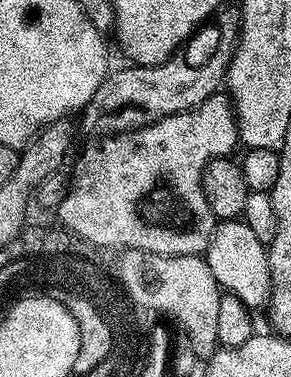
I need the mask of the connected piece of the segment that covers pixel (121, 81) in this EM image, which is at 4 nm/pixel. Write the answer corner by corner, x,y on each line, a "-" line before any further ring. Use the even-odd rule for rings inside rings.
220,32
212,40
212,49
197,64
187,60
184,54
177,54
171,56
166,62
154,66
127,66
128,68
120,68
117,72
116,69
109,71
102,86
98,86
92,101
82,110
85,130
92,132
95,128
100,128
99,135
108,138
113,134
130,132
133,128
145,128
147,124
153,124
179,112
190,112
193,108
199,108
202,102
206,102
206,98
215,96
221,91
226,80
228,61
232,59
233,47
233,33

